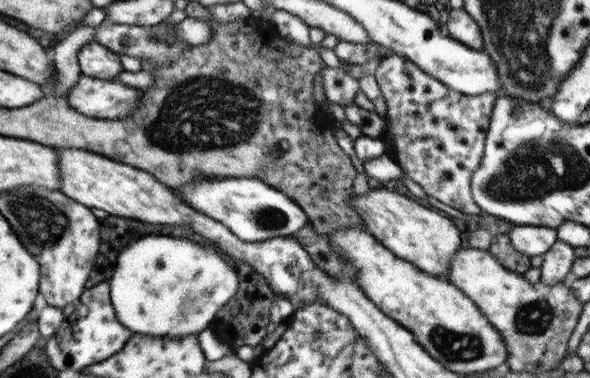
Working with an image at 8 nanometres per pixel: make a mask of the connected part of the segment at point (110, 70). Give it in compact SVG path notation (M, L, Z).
M97 42L82 46L78 53L78 62L83 75L92 78L115 80L124 72L119 54Z

